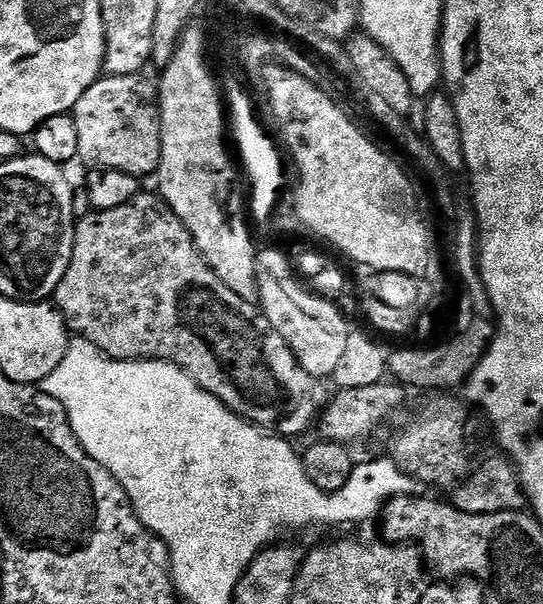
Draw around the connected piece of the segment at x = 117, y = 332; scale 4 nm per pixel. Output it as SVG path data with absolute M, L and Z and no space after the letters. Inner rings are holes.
M139 193L127 205L119 205L119 209L92 210L89 215L76 220L73 228L71 261L67 265L67 273L63 277L63 281L59 281L55 296L55 306L65 319L66 327L76 338L91 341L91 345L98 347L102 355L110 359L126 361L158 359L161 363L175 365L179 370L185 371L192 377L207 393L211 393L219 401L223 401L223 405L227 405L227 409L231 409L236 415L246 419L248 423L262 429L272 429L281 437L303 434L312 423L314 426L318 422L321 412L325 410L326 384L322 380L316 379L311 373L307 373L307 369L303 369L303 365L299 365L299 361L295 357L295 353L291 353L287 341L283 341L283 337L279 337L279 333L275 333L275 329L271 329L271 321L267 321L267 317L261 314L254 304L243 301L243 297L238 297L236 293L231 293L231 289L227 289L227 285L223 285L223 281L219 281L219 277L215 277L215 273L199 253L191 233L187 233L183 221L179 221L179 217L173 215L164 199L156 194L153 195Z

